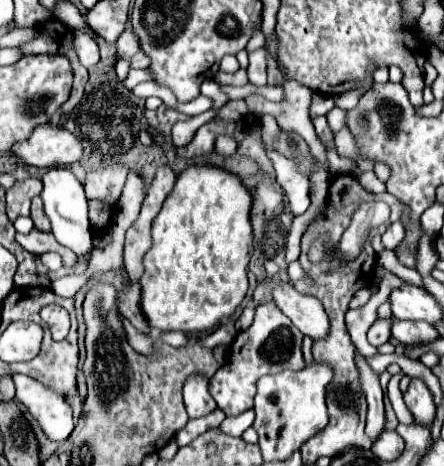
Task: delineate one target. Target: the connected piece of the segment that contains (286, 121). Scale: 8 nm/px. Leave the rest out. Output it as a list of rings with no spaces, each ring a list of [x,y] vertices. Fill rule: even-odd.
[[[286,81],[284,83],[286,99],[282,103],[269,102],[261,95],[249,95],[245,101],[250,113],[270,114],[276,117],[282,131],[294,131],[302,135],[302,139],[310,145],[310,151],[324,163],[328,171],[328,163],[324,157],[324,149],[314,133],[314,125],[310,121],[310,103],[314,97],[314,91],[310,87],[304,87],[298,81]]]

